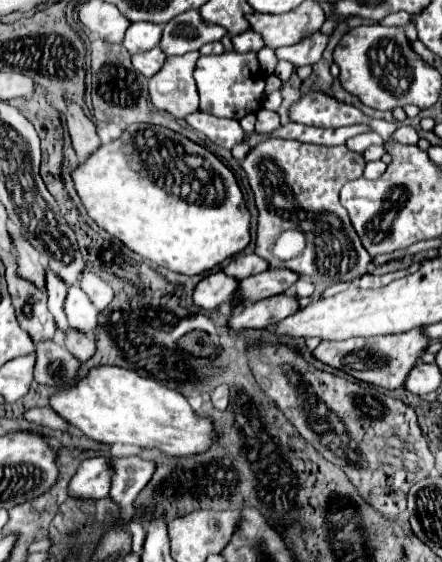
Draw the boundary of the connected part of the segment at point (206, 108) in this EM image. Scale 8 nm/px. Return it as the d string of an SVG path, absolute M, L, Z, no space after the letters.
M222 53L222 55L202 55L194 69L194 79L200 95L200 111L240 121L248 113L258 113L262 109L264 97L264 73L260 69L256 53Z

